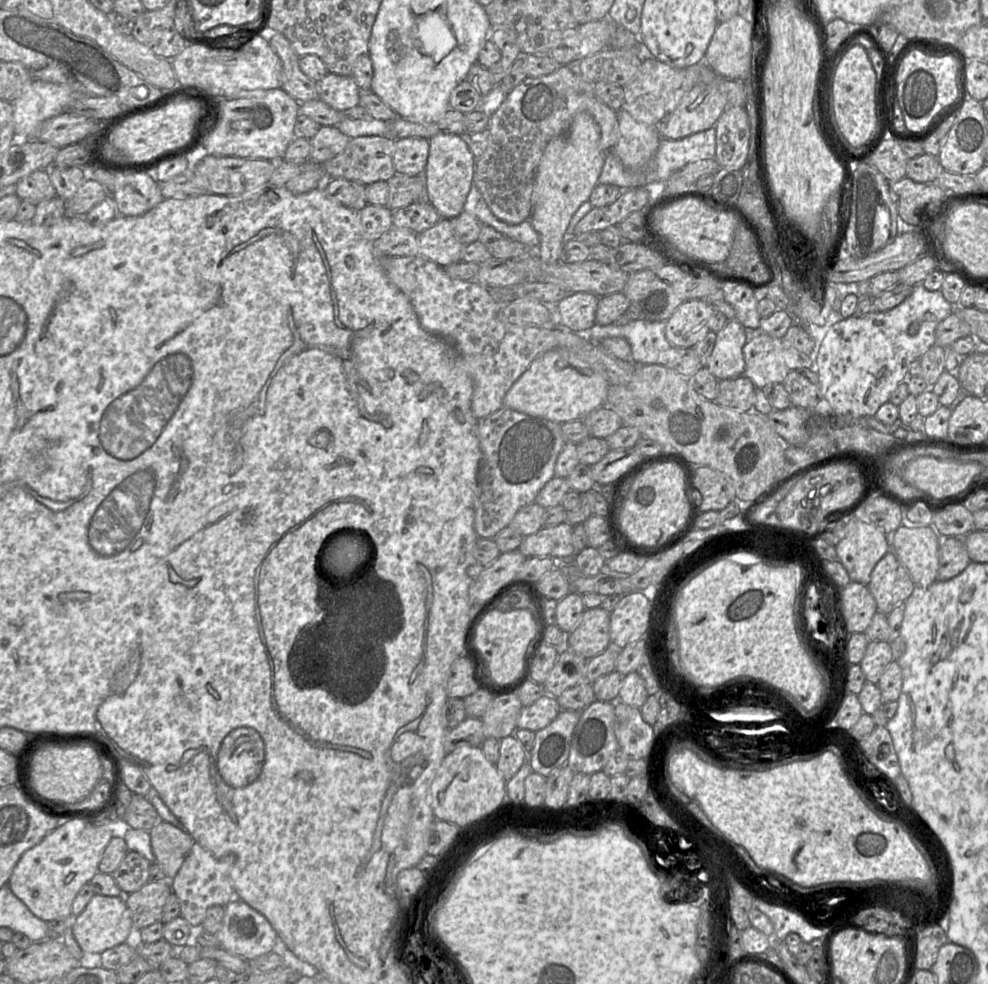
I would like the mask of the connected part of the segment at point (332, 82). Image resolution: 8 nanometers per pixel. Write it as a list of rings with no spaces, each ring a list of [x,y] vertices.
[[[329,72],[317,82],[318,99],[344,112],[359,104],[361,90],[352,75]]]

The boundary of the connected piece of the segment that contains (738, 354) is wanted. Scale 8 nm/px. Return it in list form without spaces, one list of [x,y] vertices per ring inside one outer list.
[[[736,319],[729,320],[716,334],[706,368],[718,381],[735,379],[744,374],[743,347],[746,342],[745,327]]]

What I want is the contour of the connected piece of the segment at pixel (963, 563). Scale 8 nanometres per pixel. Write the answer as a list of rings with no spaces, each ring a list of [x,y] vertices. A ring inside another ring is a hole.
[[[941,537],[938,550],[937,580],[949,580],[960,574],[971,562],[963,537]]]

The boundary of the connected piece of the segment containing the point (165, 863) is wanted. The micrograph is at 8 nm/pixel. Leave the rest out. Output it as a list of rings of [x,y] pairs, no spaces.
[[[159,821],[149,833],[156,863],[164,871],[166,880],[170,881],[178,873],[194,840],[185,829],[165,821]]]

